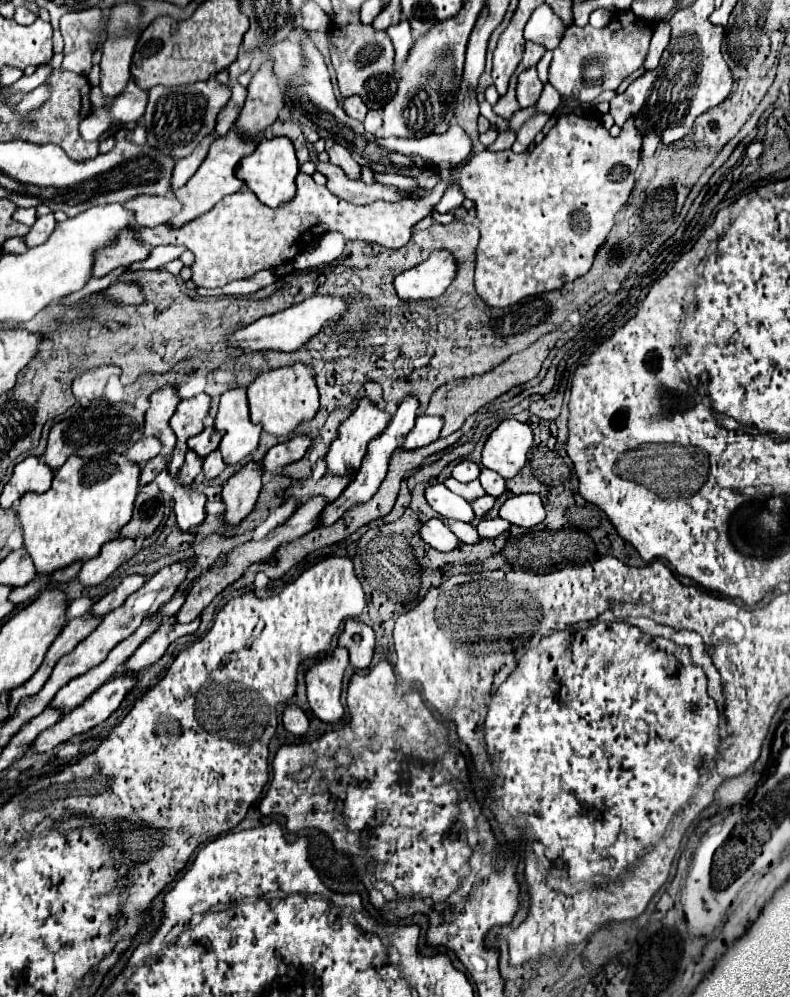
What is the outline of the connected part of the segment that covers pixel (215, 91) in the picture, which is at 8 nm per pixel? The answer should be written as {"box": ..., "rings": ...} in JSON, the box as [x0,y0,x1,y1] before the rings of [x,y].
{"box":[143,78,231,160],"rings":[[[215,78],[207,82],[195,82],[187,86],[155,86],[149,90],[149,104],[143,114],[145,130],[147,130],[147,144],[161,150],[163,154],[173,156],[175,160],[189,156],[203,136],[215,132],[215,118],[221,108],[227,104],[231,92],[227,86],[219,84]]]}

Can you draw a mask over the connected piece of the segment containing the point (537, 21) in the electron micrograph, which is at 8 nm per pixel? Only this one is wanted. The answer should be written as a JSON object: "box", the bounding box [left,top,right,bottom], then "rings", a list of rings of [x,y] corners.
{"box":[525,4,567,50],"rings":[[[541,4],[525,26],[525,40],[543,44],[547,50],[553,50],[561,42],[565,30],[567,24],[553,12],[553,8],[549,4]]]}

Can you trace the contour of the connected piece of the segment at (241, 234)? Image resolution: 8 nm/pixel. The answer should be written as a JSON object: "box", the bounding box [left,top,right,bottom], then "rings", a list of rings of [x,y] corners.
{"box":[139,172,453,288],"rings":[[[299,172],[297,174],[297,196],[285,204],[283,208],[267,208],[255,200],[253,192],[235,192],[225,196],[215,208],[181,228],[171,228],[169,224],[161,224],[157,228],[139,228],[139,238],[147,246],[171,244],[185,246],[195,254],[195,262],[191,266],[191,280],[199,288],[223,288],[233,280],[245,280],[257,274],[259,270],[269,270],[293,262],[293,258],[303,250],[303,246],[293,246],[301,234],[311,234],[319,238],[331,230],[341,232],[347,240],[363,240],[369,244],[379,244],[387,248],[401,248],[411,238],[411,226],[425,218],[435,206],[445,190],[453,186],[451,178],[443,178],[423,200],[397,200],[385,202],[377,200],[367,206],[355,206],[345,200],[339,200],[325,186],[313,182],[311,176]]]}

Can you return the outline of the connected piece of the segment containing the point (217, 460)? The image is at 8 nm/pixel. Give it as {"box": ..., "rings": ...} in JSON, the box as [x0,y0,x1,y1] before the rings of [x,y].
{"box":[203,450,225,480],"rings":[[[219,450],[211,452],[211,456],[207,456],[203,460],[203,472],[205,472],[205,478],[209,478],[209,480],[217,478],[223,472],[223,468],[225,468],[225,464],[223,464],[223,458],[221,458]]]}

